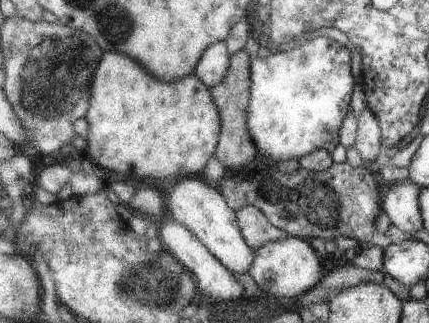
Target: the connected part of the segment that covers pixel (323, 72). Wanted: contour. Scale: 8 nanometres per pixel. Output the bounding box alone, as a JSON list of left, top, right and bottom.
[247,36,357,164]

